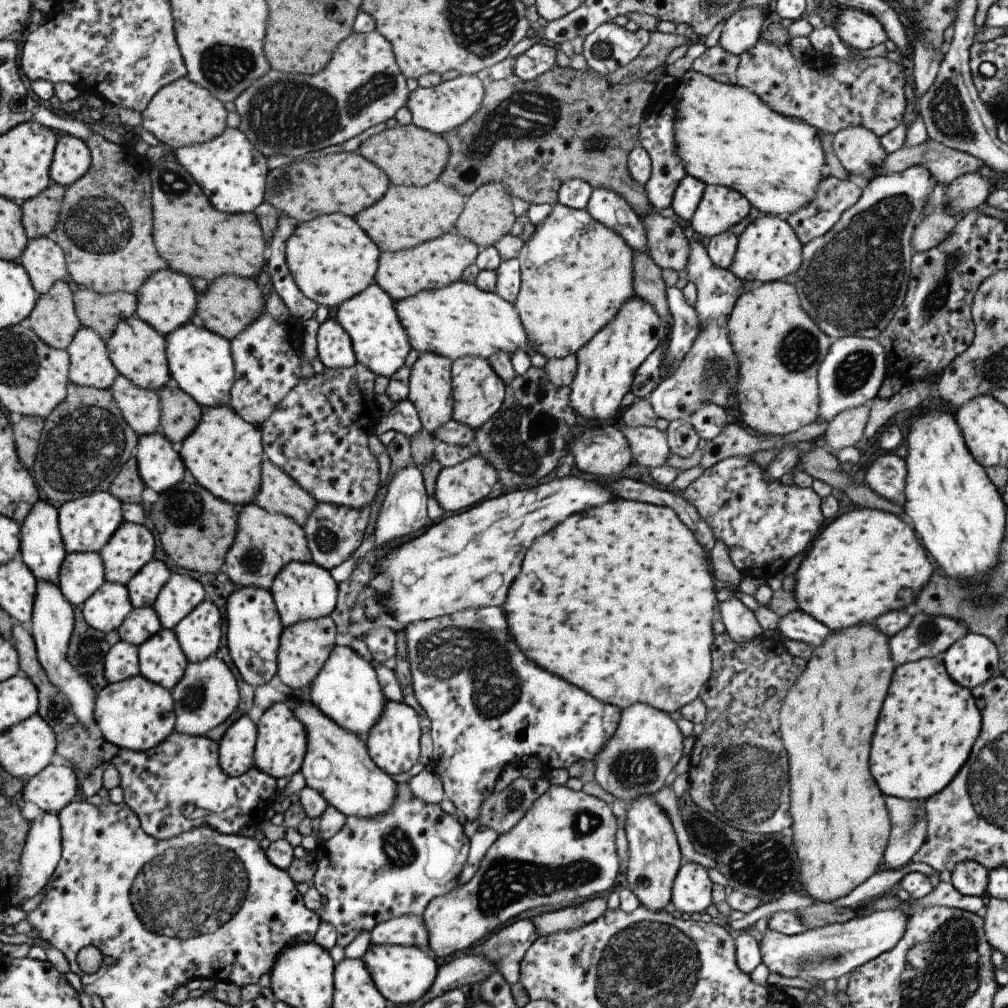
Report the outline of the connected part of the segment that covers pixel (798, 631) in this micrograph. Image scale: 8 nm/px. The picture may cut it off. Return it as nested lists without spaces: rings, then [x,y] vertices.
[[[798,610],[779,617],[776,630],[787,639],[803,642],[811,648],[829,634],[829,630],[825,626],[821,626],[821,622],[813,620],[811,616]]]

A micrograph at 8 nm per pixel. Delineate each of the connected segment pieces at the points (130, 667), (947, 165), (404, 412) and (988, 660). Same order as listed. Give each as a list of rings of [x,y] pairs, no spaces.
[[[119,640],[109,647],[104,658],[103,677],[115,683],[139,674],[138,646]]]
[[[925,140],[917,146],[907,146],[907,148],[899,148],[896,152],[887,153],[885,160],[881,162],[879,168],[875,168],[875,174],[884,175],[889,174],[889,172],[901,173],[911,166],[921,166],[923,170],[927,168],[927,172],[933,176],[933,180],[937,186],[941,186],[942,190],[946,192],[949,188],[949,184],[958,178],[967,174],[967,172],[982,172],[985,171],[989,173],[989,168],[985,168],[981,160],[977,160],[975,156],[966,154],[963,151],[957,151],[951,148],[946,148],[942,146],[939,142],[934,142],[933,140]]]
[[[407,399],[397,402],[390,412],[380,417],[374,427],[373,434],[379,436],[386,431],[393,430],[395,433],[399,432],[405,437],[411,438],[421,428],[417,412]]]
[[[976,633],[959,638],[939,659],[951,681],[969,691],[999,673],[995,644]]]

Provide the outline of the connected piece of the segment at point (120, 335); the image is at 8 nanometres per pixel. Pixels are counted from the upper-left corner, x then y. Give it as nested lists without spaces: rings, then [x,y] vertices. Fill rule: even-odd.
[[[136,317],[117,322],[111,336],[105,341],[105,347],[109,361],[118,375],[127,378],[134,386],[157,392],[171,383],[165,355],[165,338]]]

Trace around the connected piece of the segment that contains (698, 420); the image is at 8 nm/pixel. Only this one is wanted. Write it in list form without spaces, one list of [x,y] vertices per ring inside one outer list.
[[[703,402],[699,406],[699,410],[695,410],[689,416],[688,422],[699,439],[711,440],[730,421],[726,412],[727,409],[711,404],[711,402]]]

